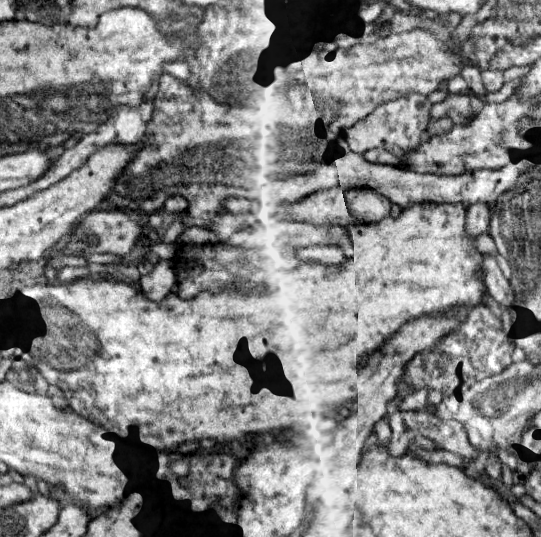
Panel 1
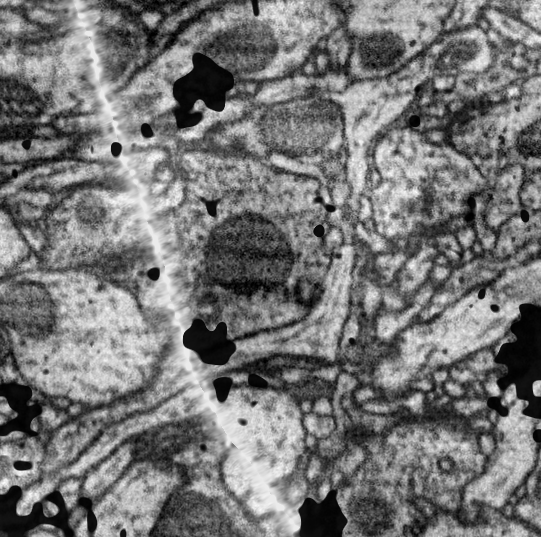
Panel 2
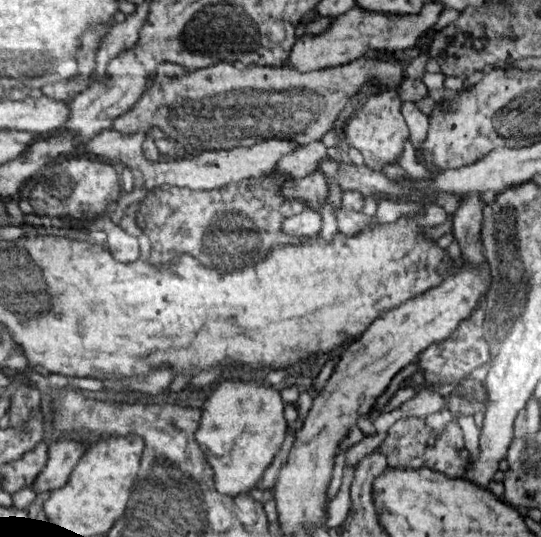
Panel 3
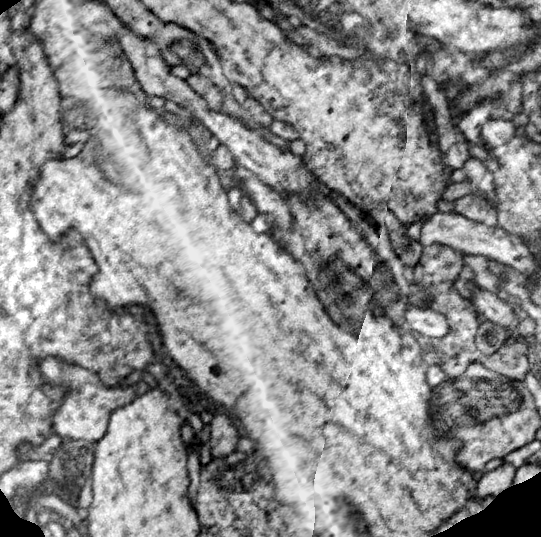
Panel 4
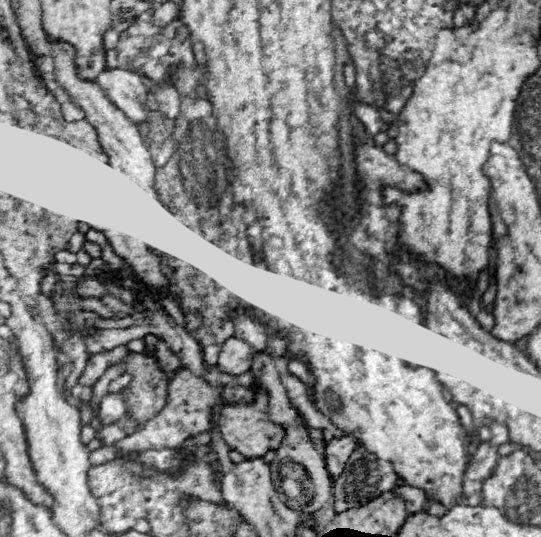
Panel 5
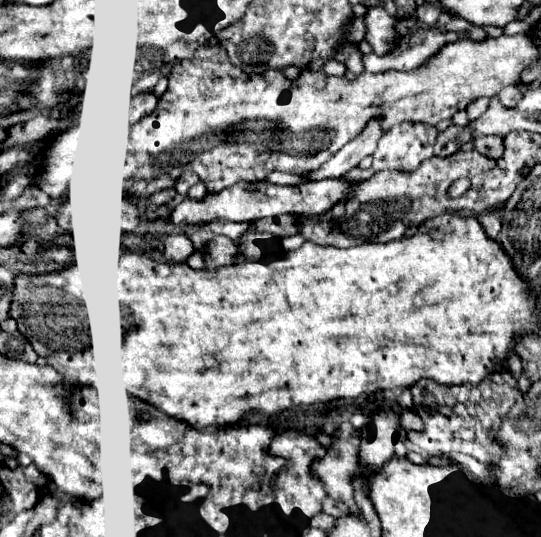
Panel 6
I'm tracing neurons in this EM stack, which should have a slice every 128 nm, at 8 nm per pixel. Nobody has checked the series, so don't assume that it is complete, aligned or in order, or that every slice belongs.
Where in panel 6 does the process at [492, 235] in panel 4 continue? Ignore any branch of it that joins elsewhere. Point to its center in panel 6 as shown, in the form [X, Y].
[347, 159]

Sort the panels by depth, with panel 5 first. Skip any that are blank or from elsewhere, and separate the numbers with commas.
5, 4, 6, 1, 3, 2

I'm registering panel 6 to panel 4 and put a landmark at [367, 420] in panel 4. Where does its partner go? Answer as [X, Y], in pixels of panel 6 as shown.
[488, 296]

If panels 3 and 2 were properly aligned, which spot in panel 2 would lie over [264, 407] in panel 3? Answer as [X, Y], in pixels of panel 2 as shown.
[280, 423]

